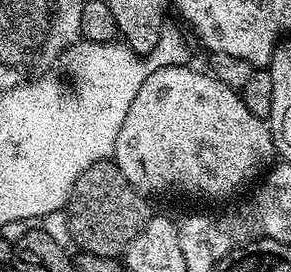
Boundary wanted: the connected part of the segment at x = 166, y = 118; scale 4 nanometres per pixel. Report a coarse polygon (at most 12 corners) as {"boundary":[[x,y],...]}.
{"boundary":[[190,65],[140,85],[143,196],[226,199],[275,162],[267,120]]}

